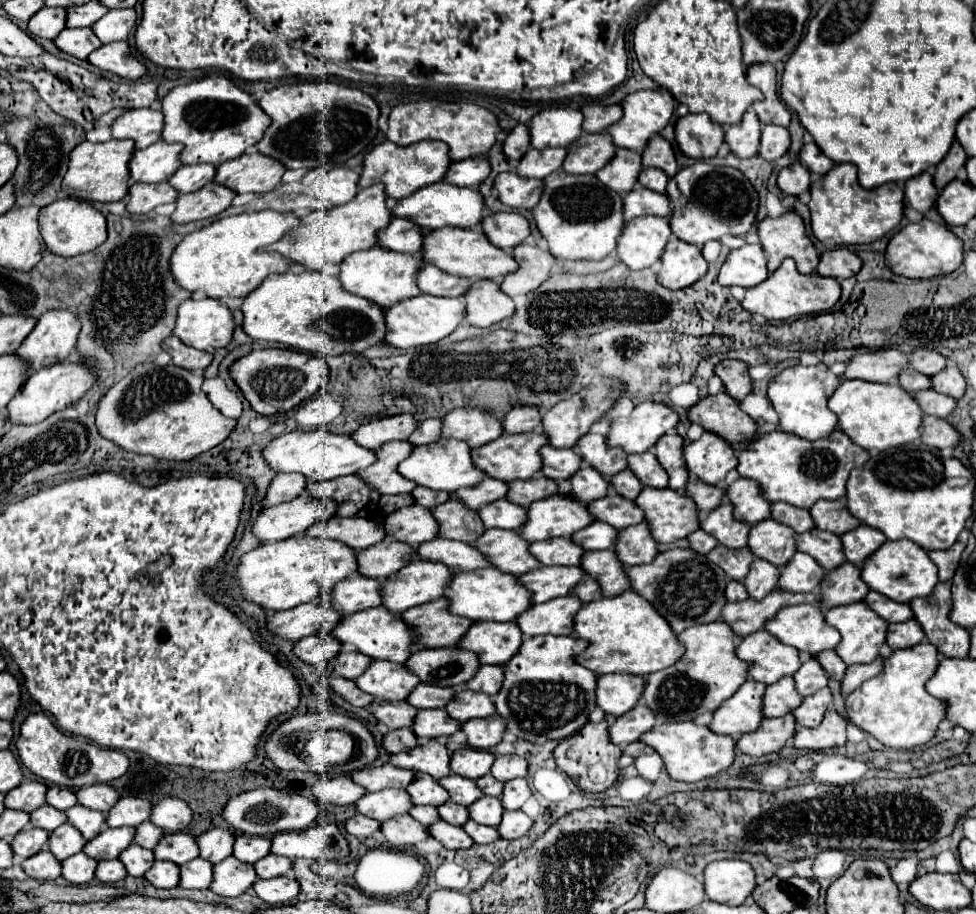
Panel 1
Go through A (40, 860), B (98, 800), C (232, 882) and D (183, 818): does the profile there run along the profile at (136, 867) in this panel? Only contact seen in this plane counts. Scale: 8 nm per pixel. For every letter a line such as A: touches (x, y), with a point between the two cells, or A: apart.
A: apart
B: apart
C: apart
D: apart

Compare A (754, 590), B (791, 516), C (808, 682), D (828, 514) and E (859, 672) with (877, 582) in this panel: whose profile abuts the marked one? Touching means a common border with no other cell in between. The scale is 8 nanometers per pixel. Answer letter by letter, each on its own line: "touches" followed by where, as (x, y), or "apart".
A: apart
B: apart
C: apart
D: apart
E: apart

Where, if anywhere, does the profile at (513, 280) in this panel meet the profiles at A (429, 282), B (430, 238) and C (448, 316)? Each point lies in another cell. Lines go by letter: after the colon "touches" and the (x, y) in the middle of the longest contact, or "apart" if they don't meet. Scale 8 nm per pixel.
A: apart
B: touches (514, 271)
C: apart

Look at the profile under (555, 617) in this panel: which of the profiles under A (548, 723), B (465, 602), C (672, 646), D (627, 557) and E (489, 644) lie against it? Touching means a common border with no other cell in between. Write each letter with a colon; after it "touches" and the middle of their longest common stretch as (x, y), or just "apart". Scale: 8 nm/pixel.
A: touches (547, 634)
B: touches (523, 611)
C: touches (573, 618)
D: apart
E: touches (519, 628)

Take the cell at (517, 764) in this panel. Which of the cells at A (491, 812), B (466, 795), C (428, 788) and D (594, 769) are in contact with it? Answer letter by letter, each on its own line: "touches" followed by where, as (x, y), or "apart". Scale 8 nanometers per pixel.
A: apart
B: apart
C: apart
D: apart

